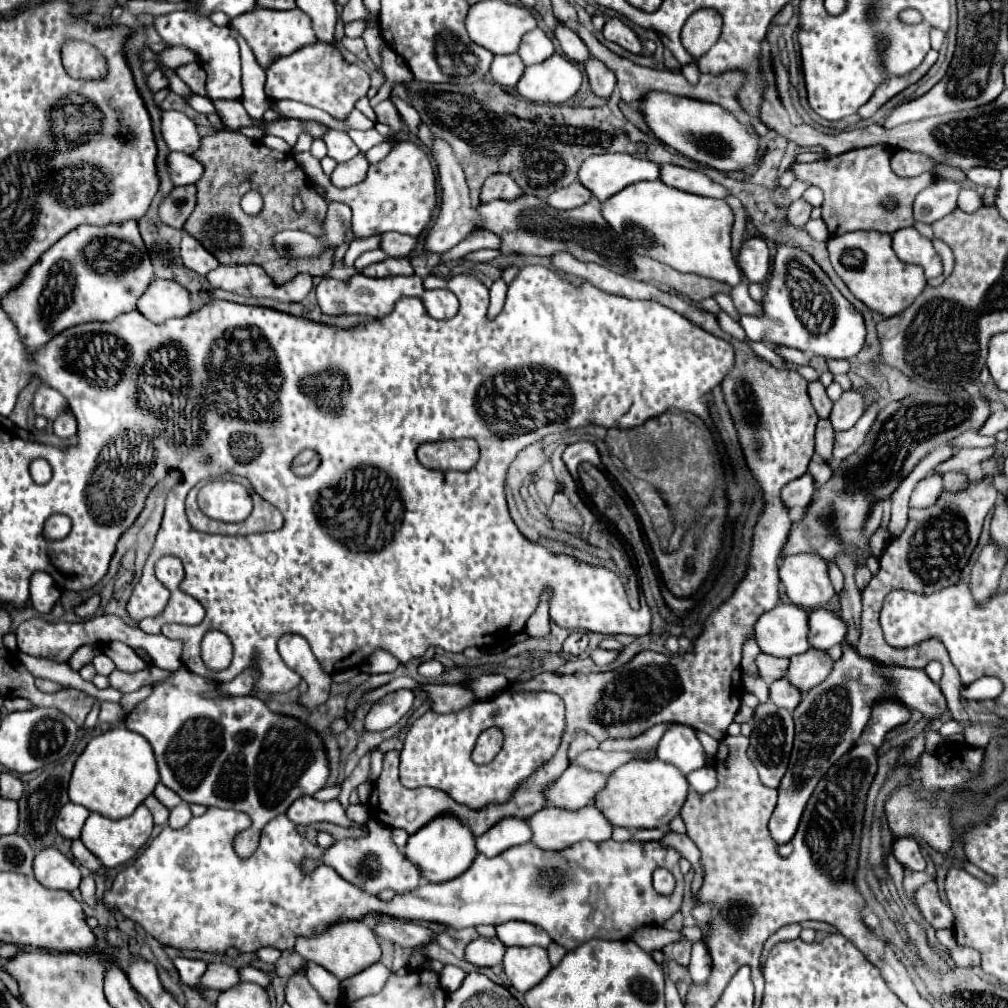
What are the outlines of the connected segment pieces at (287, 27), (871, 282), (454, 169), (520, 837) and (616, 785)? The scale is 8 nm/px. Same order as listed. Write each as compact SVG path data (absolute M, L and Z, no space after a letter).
M254 9L230 21L230 27L238 31L238 35L250 45L262 69L268 69L276 59L286 57L310 43L316 43L316 35L310 27L310 19L300 9L290 11L272 11L272 9Z
M852 231L830 237L828 253L834 271L852 291L852 295L884 317L894 317L910 307L910 303L914 303L914 299L922 293L926 285L922 267L900 261L892 251L892 237L886 233Z
M436 139L434 149L436 149L436 161L438 161L438 179L440 179L440 187L442 187L442 205L440 205L440 213L438 213L436 223L426 231L424 251L426 253L444 253L444 251L452 249L454 245L458 245L468 233L478 229L480 219L478 219L476 209L470 207L468 185L466 185L462 167L456 163L456 159L452 155L452 149L442 139Z
M506 817L476 839L476 849L486 857L494 857L506 851L508 847L522 845L528 841L530 841L530 827L526 827L526 821L516 817Z
M634 759L610 773L604 789L598 791L594 805L614 827L664 829L664 827L668 827L672 817L676 817L680 813L682 803L686 801L688 789L690 789L690 785L688 785L684 773L678 771L674 765L664 763L660 759L652 759L652 761Z

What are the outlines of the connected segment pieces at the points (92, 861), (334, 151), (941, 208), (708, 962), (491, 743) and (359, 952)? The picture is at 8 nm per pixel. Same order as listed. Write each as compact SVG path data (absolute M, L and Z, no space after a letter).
M74 839L72 841L72 855L74 855L74 859L80 863L80 865L84 865L86 869L90 869L90 871L98 871L98 867L100 867L100 861L98 861L98 857L94 857L86 847L84 847L84 843L80 841L80 839Z
M330 129L324 135L324 143L328 147L328 155L334 157L336 163L350 161L352 157L356 157L360 153L360 149L354 145L354 141L346 133L336 131L336 129Z
M936 179L930 187L920 191L914 201L914 219L922 223L934 223L956 209L958 193L962 185L950 179Z
M702 941L693 945L688 971L694 985L704 985L712 973L712 960Z
M490 727L484 733L480 733L474 751L472 751L472 759L478 765L490 763L500 749L502 749L502 731L496 729L496 727Z
M338 921L326 927L320 935L310 938L299 937L294 945L294 951L298 951L306 961L320 963L340 981L364 971L366 967L374 965L380 959L378 939L364 921Z

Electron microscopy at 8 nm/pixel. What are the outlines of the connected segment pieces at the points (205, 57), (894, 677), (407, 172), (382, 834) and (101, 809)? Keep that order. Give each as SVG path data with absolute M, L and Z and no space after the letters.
M174 11L168 15L154 17L154 27L168 47L182 45L196 55L198 65L206 71L206 93L210 99L241 98L240 48L236 39L230 35L228 27L218 27L210 19L190 19L186 11Z
M842 643L842 657L834 661L832 673L824 683L802 695L802 701L794 709L796 739L790 755L790 765L778 787L778 805L770 819L770 833L778 843L790 843L798 823L802 819L804 807L816 789L824 773L834 765L850 747L856 743L858 735L866 727L874 703L898 701L910 709L918 709L926 717L934 719L946 709L946 699L940 687L918 669L898 667L878 663L876 659L864 657L856 647Z
M400 141L386 159L376 165L370 165L368 177L348 189L338 189L330 183L330 177L322 175L320 161L316 161L310 153L302 153L296 157L304 173L314 185L324 187L324 199L346 203L354 213L354 233L360 239L378 235L382 231L396 231L402 235L420 235L422 229L430 223L432 211L436 207L436 179L430 165L428 155L418 149L414 143Z
M370 817L370 821L368 821L368 835L364 835L360 839L336 841L334 845L330 845L324 851L320 863L332 867L342 879L350 881L352 885L360 887L362 891L366 891L370 895L378 895L384 889L394 889L398 895L410 893L418 887L418 879L422 879L418 867L414 863L410 863L406 859L406 855L402 855L400 849L394 845L392 829L386 827L384 823L376 821L374 817Z
M124 725L114 727L98 737L92 737L86 749L78 755L68 785L72 803L88 807L88 811L100 813L108 819L122 819L134 813L134 809L150 795L160 781L152 747L142 735L128 731Z

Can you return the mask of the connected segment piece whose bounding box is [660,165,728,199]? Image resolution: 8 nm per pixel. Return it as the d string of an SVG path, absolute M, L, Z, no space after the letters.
M662 165L660 179L670 187L676 187L676 189L682 189L688 193L698 193L704 197L724 199L728 195L728 191L722 185L710 181L704 173L690 171L690 169L678 167L678 165Z

